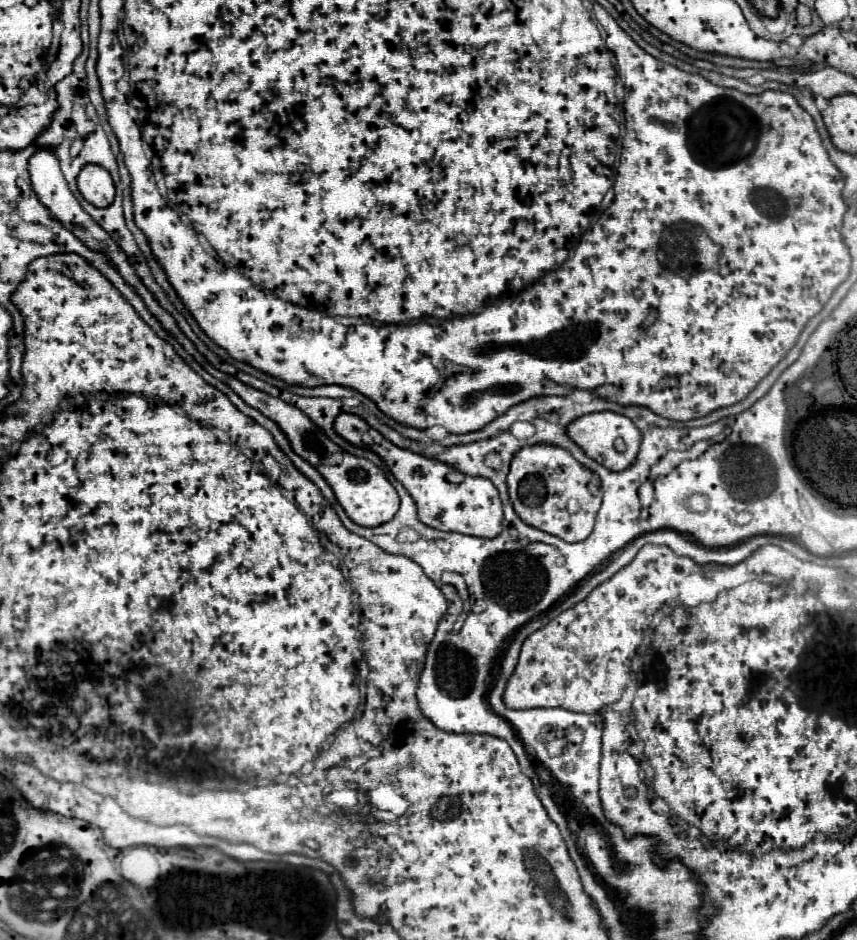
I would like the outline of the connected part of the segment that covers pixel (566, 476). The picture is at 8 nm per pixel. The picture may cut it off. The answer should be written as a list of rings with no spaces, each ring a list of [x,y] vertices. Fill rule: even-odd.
[[[547,444],[521,448],[511,462],[507,487],[511,504],[525,524],[565,542],[581,542],[591,534],[595,514],[601,506],[599,476],[581,466],[567,450]],[[571,502],[577,504],[575,510],[569,508]]]

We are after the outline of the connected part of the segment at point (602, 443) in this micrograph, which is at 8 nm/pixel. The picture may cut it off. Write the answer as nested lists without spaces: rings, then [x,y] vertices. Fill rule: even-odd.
[[[595,412],[595,414],[585,414],[585,416],[579,416],[577,420],[573,420],[569,426],[567,426],[567,436],[593,460],[597,460],[601,466],[609,468],[609,470],[625,470],[635,458],[637,458],[637,452],[639,452],[639,444],[641,444],[641,432],[637,430],[637,426],[627,418],[627,416],[621,416],[621,414],[615,414],[615,412]],[[617,438],[623,438],[625,442],[625,450],[619,452],[615,448],[615,440]]]

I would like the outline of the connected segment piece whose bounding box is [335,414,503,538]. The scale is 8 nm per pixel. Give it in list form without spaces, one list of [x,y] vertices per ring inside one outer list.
[[[339,414],[335,418],[335,432],[355,446],[361,446],[363,434],[371,432],[371,450],[383,458],[383,462],[389,466],[393,476],[407,488],[407,492],[411,494],[411,498],[417,504],[419,520],[423,524],[437,528],[437,530],[459,532],[459,534],[469,534],[469,536],[477,536],[477,538],[495,538],[501,534],[499,526],[503,520],[503,506],[501,506],[497,488],[487,478],[465,476],[463,482],[453,484],[447,480],[451,466],[447,466],[439,460],[433,460],[433,458],[425,458],[411,450],[393,446],[379,432],[375,432],[363,418],[359,418],[355,414]]]

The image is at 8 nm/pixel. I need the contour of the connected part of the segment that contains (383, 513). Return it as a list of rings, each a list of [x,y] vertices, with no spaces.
[[[343,452],[343,464],[337,464],[337,466],[319,464],[317,470],[329,482],[339,504],[343,506],[343,510],[355,524],[373,528],[373,526],[381,526],[389,522],[397,514],[397,508],[399,508],[397,490],[391,486],[385,472],[377,468],[373,462],[369,462],[367,458],[359,458],[359,456]]]

